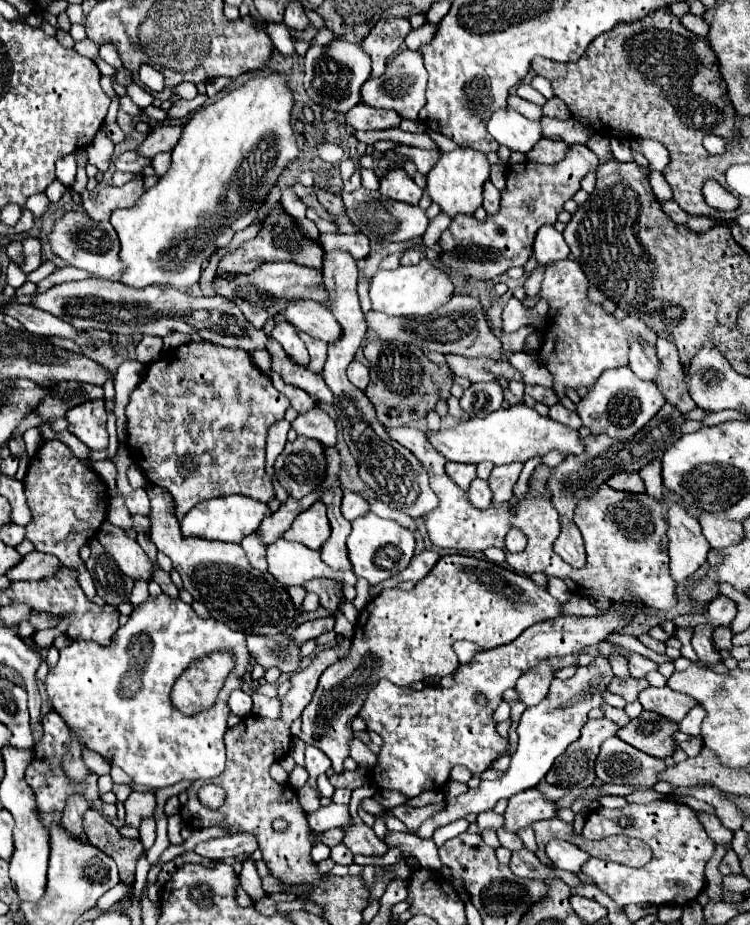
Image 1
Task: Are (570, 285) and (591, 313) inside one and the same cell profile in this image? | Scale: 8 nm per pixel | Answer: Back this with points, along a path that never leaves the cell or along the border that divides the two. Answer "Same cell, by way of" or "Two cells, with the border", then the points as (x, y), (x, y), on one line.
Same cell, by way of (575, 304)

